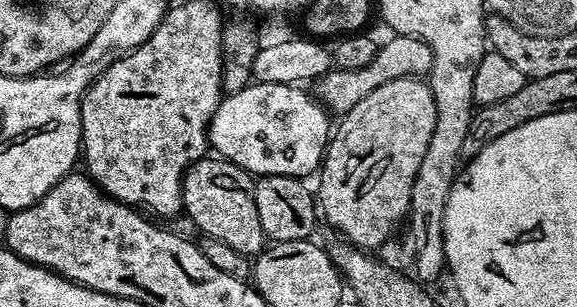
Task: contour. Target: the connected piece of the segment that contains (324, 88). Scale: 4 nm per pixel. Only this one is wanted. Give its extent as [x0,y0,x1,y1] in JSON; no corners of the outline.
[316,34,432,117]

